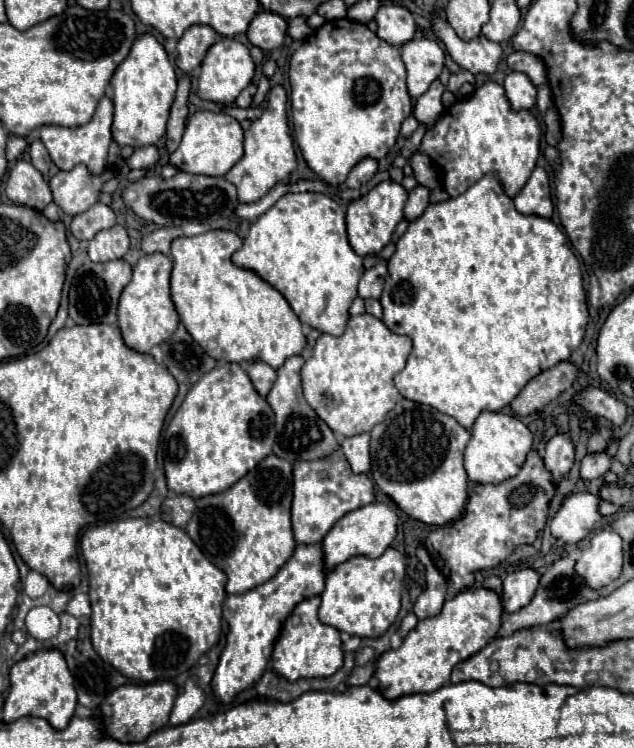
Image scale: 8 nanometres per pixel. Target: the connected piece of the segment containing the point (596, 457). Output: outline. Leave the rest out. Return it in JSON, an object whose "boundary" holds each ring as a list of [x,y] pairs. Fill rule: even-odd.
{"boundary":[[[588,453],[580,463],[582,479],[602,477],[610,469],[610,459],[606,453]]]}

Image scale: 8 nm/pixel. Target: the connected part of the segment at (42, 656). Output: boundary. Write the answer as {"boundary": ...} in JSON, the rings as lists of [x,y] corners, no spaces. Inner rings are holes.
{"boundary":[[[42,649],[26,659],[18,661],[10,669],[10,691],[4,701],[2,721],[10,723],[20,717],[42,717],[46,719],[54,729],[66,729],[70,719],[74,717],[74,709],[78,705],[76,689],[72,673],[66,665],[64,655],[58,649]]]}

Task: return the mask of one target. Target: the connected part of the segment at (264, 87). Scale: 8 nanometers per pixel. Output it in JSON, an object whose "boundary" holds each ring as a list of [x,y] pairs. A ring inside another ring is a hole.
{"boundary":[[[262,76],[257,85],[257,92],[253,98],[250,108],[258,107],[265,100],[268,92],[270,90],[269,79],[265,76]]]}

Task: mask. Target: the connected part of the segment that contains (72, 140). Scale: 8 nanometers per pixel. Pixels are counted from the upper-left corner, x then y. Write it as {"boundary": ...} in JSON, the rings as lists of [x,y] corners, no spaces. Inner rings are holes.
{"boundary":[[[102,97],[94,117],[80,127],[58,127],[58,125],[44,125],[40,127],[40,139],[46,145],[52,161],[56,163],[58,169],[68,171],[78,163],[84,163],[92,173],[102,173],[106,169],[106,157],[108,157],[108,147],[112,143],[112,117],[114,117],[114,105],[110,97]]]}

